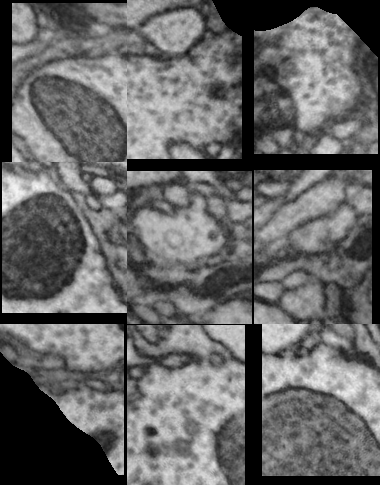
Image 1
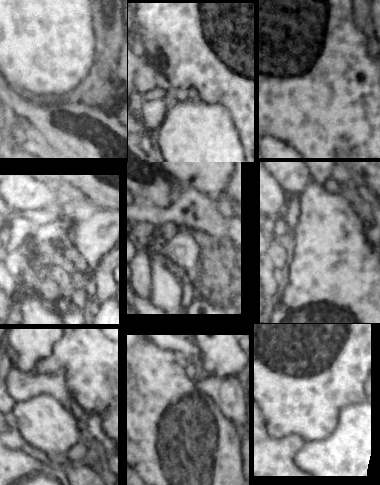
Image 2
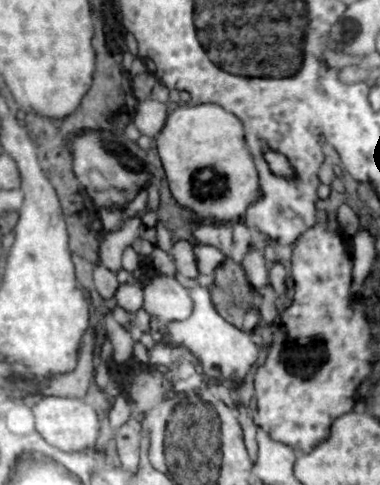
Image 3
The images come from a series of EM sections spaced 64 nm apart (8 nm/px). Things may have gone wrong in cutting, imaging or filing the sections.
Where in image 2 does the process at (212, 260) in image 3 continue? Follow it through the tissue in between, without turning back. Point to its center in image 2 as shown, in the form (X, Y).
(183, 251)

